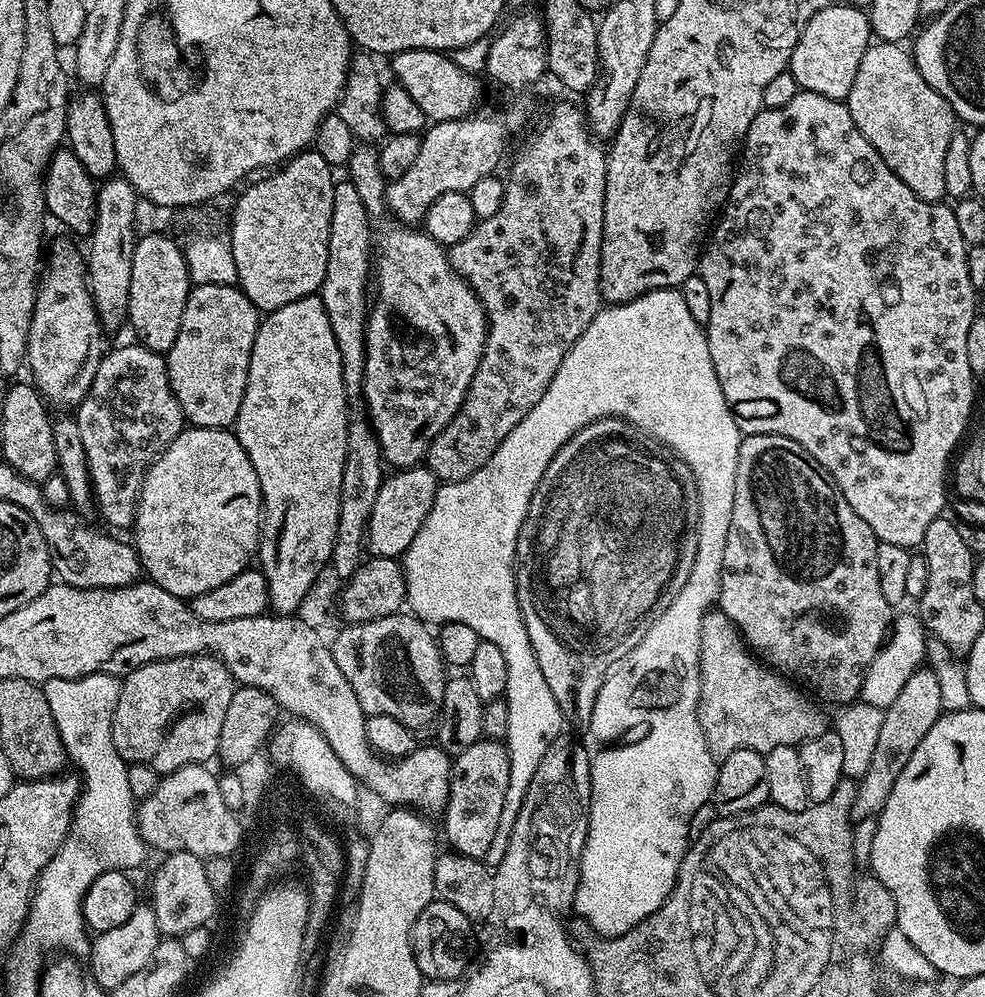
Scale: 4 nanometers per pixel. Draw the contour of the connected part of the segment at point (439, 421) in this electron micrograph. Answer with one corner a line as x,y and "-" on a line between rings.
357,146
350,154
346,165
347,179
352,181
354,190
358,190
358,198
362,198
362,206
368,215
369,225
374,233
374,299
371,301
368,310
368,320
364,323
364,349
366,350
366,362
364,363
364,407
369,424
376,432
376,437
380,443
380,452
384,455
385,465
396,470
405,468
415,468
428,455
428,448
442,434
442,430
458,414
466,394
470,390
470,382
480,365
480,359
484,353
484,343
488,337
488,314
484,307
480,305
480,300
472,291
468,281
456,275
448,260
445,245
438,243
434,238
430,238
428,233
419,230
417,227
401,224
399,220
393,218
388,210
388,197
386,195
386,181
382,170
378,164
378,151
372,146

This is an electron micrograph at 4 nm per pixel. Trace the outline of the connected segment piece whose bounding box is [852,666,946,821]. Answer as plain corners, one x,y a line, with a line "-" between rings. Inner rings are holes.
921,666
912,673
906,686
890,706
884,709
882,718
882,731
878,734
878,743
874,749
874,755
866,774
859,777
854,802
852,803
853,821
862,818
877,817
886,806
886,798
890,798
890,790
894,790
894,782
898,782
898,774
906,770
906,762
910,762
910,754
926,738
926,730
938,722
938,718
945,711
944,688
940,680
928,669

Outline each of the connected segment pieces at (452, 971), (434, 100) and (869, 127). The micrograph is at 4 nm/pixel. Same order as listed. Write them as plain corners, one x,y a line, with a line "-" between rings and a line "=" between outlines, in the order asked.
436,898
422,910
422,914
412,927
412,949
420,972
429,981
455,981
455,976
465,975
464,967
471,965
472,951
476,948
476,940
472,937
473,921
462,914
453,904
=
419,48
418,50
395,53
391,60
392,72
396,75
395,83
402,90
406,90
410,94
410,98
414,98
414,102
418,102
418,110
422,110
425,117
436,120
460,120
463,116
473,115
474,109
477,107
475,104
480,100
481,77
462,70
462,66
458,66
452,61
451,55
=
869,43
866,54
862,54
862,62
858,62
858,74
854,74
854,86
850,86
846,103
850,118
854,118
854,126
858,126
866,142
878,150
882,162
886,162
886,166
890,166
890,170
894,170
894,174
898,174
918,198
940,202
946,196
946,178
942,178
946,149
950,146
950,138
958,131
958,117
946,98
922,78
911,51
904,47
903,43

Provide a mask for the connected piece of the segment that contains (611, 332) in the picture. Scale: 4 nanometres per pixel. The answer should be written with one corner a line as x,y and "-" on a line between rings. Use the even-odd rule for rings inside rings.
659,288
634,298
629,304
613,304
601,307
599,314
590,322
590,326
586,326
584,333
574,342
574,346
568,351
566,358
562,358
562,366
558,366
558,374
554,374
550,386
546,386
546,390
542,394
542,398
538,398
534,410
530,410
530,414
526,414
526,418
522,418
522,422
518,422
518,426
514,426
514,430
510,430
510,434
506,434
506,438
497,446
494,454
490,454
488,461
478,470
474,470
474,474
470,474
470,478
459,480
453,484
441,483
437,487
434,506
430,506
430,514
426,514
418,534
414,534
414,542
410,542
410,546
405,550
402,563
404,565
404,577
406,578
406,590
408,591
406,604
415,615
432,626
462,622
474,629
474,634
478,634
481,640
489,640
494,646
498,646
498,650
502,650
502,658
506,658
507,681
502,696
503,699
508,701
508,709
510,710
510,726
506,737
508,753
510,754
510,786
506,786
506,803
502,805
502,818
498,821
498,834
494,834
494,842
490,842
490,850
482,858
485,865
495,866
502,862
502,858
506,854
508,839
512,833
514,822
520,813
526,790
530,786
530,778
534,778
534,770
538,770
538,762
542,762
552,737
557,735
558,732
558,728
556,728
558,711
554,695
551,694
546,679
543,678
545,669
540,666
538,661
532,660
532,644
528,641
528,628
524,625
526,612
520,606
520,596
516,587
516,577
518,575
516,569
516,543
520,537
522,522
526,518
526,510
530,506
530,498
534,494
538,482
542,482
542,474
550,466
554,454
558,454
561,446
578,430
585,428
592,420
601,420
607,416
618,416
627,420
629,424
633,424
635,428
647,434
653,441
661,440
661,442
656,442
663,445
665,449
671,450
679,459
684,460
688,468
691,469
692,476
696,479
696,489
700,500
700,520
696,523
698,554
694,558
694,570
690,570
690,578
686,578
686,586
682,586
678,598
674,598
674,602
670,602
669,608
654,621
650,626
650,630
646,630
642,642
638,642
638,646
634,646
634,650
630,650
625,656
618,658
615,664
611,665
609,672
612,673
603,677
597,702
594,703
591,731
596,732
598,739
616,740
619,736
626,735
627,732
636,731
640,731
641,736
637,740
630,741
629,744
620,744
617,748
604,748
600,753
595,753
592,756
590,826
588,827
586,846
582,850
582,858
580,859
580,881
578,882
574,908
579,918
581,916
584,919
583,923
591,928
593,932
602,936
621,936
634,926
638,926
638,922
650,918
650,914
657,912
672,892
672,887
676,884
676,875
680,869
680,863
684,861
684,856
688,853
690,847
688,838
690,820
704,804
711,801
712,791
716,785
716,769
718,767
718,761
712,757
706,746
706,738
702,734
702,726
696,713
696,707
700,701
702,618
708,612
713,611
720,595
720,579
724,573
724,559
726,558
726,538
734,526
732,518
734,514
734,478
738,474
738,450
740,449
742,433
736,425
736,417
733,416
732,409
728,407
726,398
722,394
722,386
718,386
718,374
714,374
714,362
710,358
710,346
708,345
708,333
705,325
694,322
690,310
686,310
686,298
682,298
679,290

